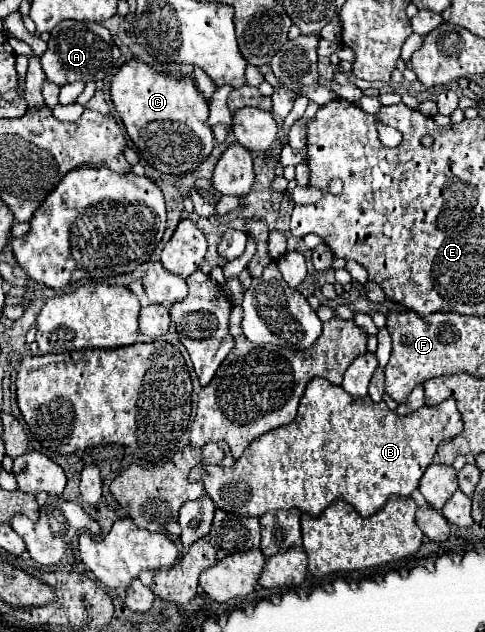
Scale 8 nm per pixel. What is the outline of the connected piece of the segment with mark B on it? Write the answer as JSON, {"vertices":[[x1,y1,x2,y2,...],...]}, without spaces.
{"vertices":[[317,377,309,383,305,395,301,397,299,413,293,423,273,429,271,433,265,433,249,443,231,471,209,465,209,471,201,471,201,475,209,479,209,495,217,491,217,495,213,495,213,499,217,499,217,507,227,513,261,517,267,511,297,507,299,511,317,517,335,499,343,499,351,503,359,515,371,517,385,505,389,495,409,497,419,487,419,479,425,469,433,463,439,443,457,437,461,431,463,423,453,399,447,399,437,407,425,405,405,417,399,417,389,411,383,401,373,403,369,397,355,399,341,387,333,387,327,379]]}

